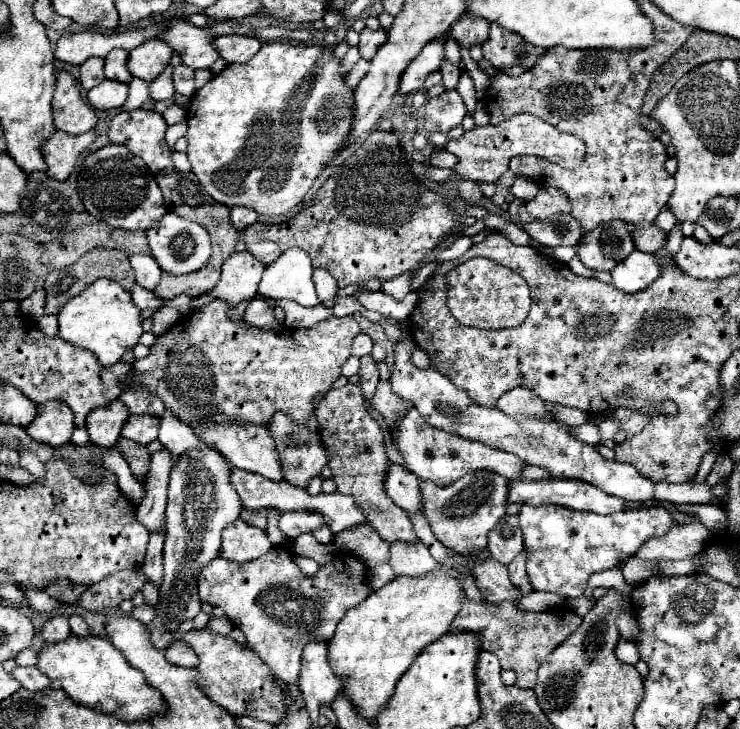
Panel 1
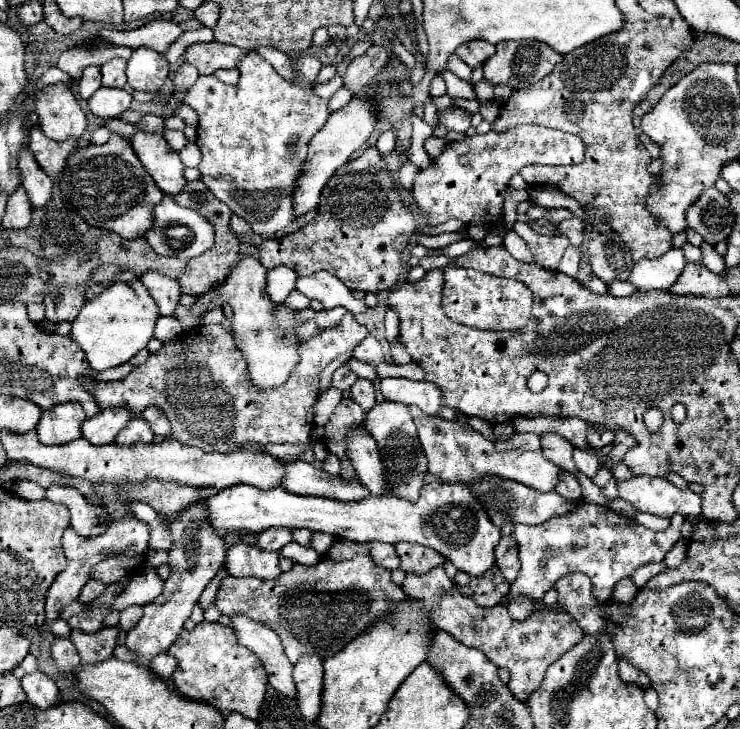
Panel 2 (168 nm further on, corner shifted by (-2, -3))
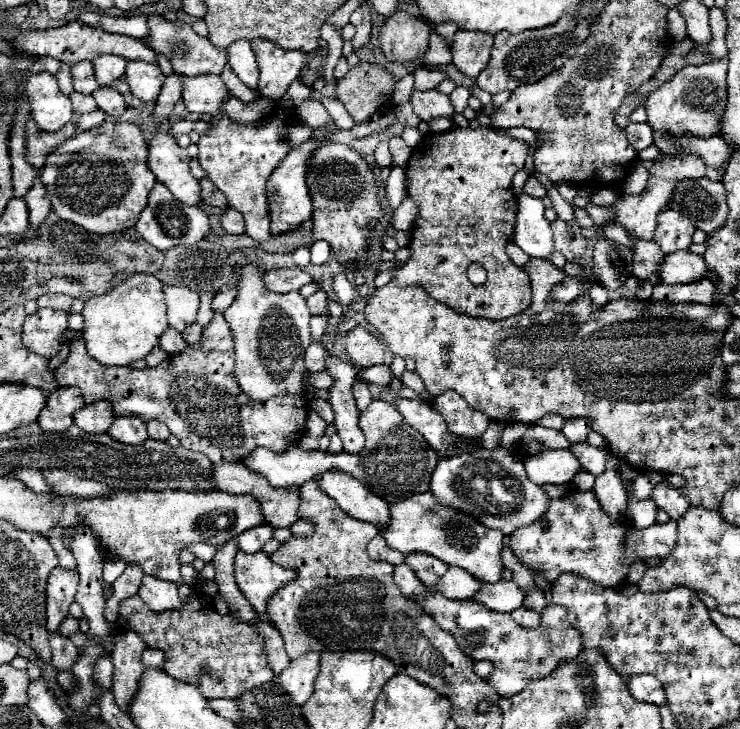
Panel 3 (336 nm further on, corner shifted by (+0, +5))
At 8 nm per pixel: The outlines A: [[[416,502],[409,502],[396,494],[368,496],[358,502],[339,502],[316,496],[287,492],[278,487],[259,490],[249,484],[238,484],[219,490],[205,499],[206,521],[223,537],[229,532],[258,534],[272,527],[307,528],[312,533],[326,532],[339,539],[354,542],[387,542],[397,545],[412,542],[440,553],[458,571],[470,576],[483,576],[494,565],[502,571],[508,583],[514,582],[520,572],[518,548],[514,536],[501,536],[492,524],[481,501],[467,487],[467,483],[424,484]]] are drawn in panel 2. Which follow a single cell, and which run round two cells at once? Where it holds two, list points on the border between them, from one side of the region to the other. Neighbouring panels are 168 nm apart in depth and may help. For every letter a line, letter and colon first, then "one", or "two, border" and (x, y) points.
A: two, border (501, 536), (494, 548), (496, 564)

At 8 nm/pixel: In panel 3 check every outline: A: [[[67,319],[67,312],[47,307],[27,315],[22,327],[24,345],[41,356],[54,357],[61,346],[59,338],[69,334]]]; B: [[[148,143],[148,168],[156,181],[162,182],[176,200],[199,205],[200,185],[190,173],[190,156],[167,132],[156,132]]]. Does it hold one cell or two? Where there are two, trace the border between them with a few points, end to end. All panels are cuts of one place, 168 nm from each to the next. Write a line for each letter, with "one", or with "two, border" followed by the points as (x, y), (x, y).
A: one
B: one

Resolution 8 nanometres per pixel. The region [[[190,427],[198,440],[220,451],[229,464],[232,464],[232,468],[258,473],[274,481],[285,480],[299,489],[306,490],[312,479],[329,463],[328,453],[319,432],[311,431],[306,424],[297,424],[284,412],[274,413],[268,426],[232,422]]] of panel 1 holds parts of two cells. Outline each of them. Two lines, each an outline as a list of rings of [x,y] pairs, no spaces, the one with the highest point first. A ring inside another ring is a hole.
[[[276,412],[272,415],[271,424],[267,426],[271,438],[275,441],[275,450],[283,473],[283,480],[290,485],[305,489],[312,479],[320,474],[329,463],[327,450],[324,448],[319,432],[310,430],[308,425],[297,424],[288,414]]]
[[[232,422],[232,424],[214,424],[212,426],[199,424],[190,427],[198,440],[220,451],[229,464],[232,464],[232,468],[258,473],[274,481],[283,481],[283,473],[275,450],[275,441],[272,440],[267,426]]]

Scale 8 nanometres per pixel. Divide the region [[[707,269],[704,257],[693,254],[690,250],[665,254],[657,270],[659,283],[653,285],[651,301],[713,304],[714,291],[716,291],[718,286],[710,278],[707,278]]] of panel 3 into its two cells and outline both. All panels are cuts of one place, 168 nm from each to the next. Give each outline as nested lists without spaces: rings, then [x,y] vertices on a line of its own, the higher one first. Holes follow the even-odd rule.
[[[681,250],[665,254],[659,264],[657,276],[659,283],[668,285],[685,284],[701,278],[707,278],[707,264],[704,257],[690,250]]]
[[[710,278],[676,285],[656,283],[653,285],[651,301],[713,304],[713,295],[717,287]]]

